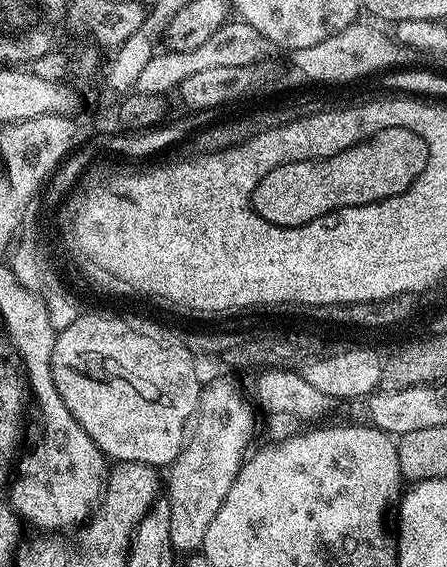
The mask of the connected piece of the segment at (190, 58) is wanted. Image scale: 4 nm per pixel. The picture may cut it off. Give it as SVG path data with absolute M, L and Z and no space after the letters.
M231 19L191 52L171 50L156 52L141 70L134 88L139 91L170 91L169 89L182 86L183 81L191 75L210 68L254 65L265 60L273 63L282 55L283 50L280 46L267 39L265 35L261 35L255 27L249 26L244 21Z

